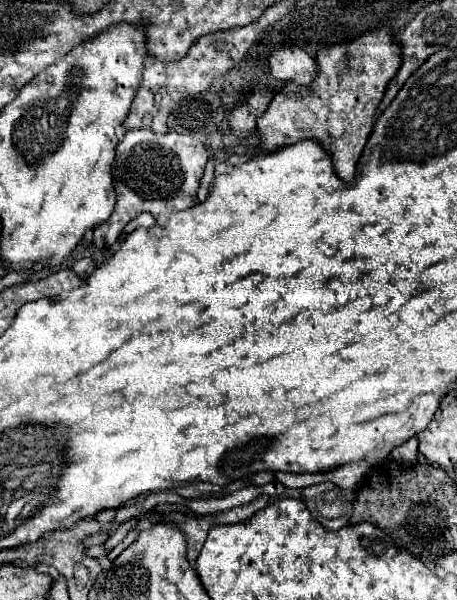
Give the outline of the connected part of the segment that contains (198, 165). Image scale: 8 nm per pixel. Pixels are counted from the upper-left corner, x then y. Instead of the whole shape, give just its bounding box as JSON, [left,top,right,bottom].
[93,129,209,249]

